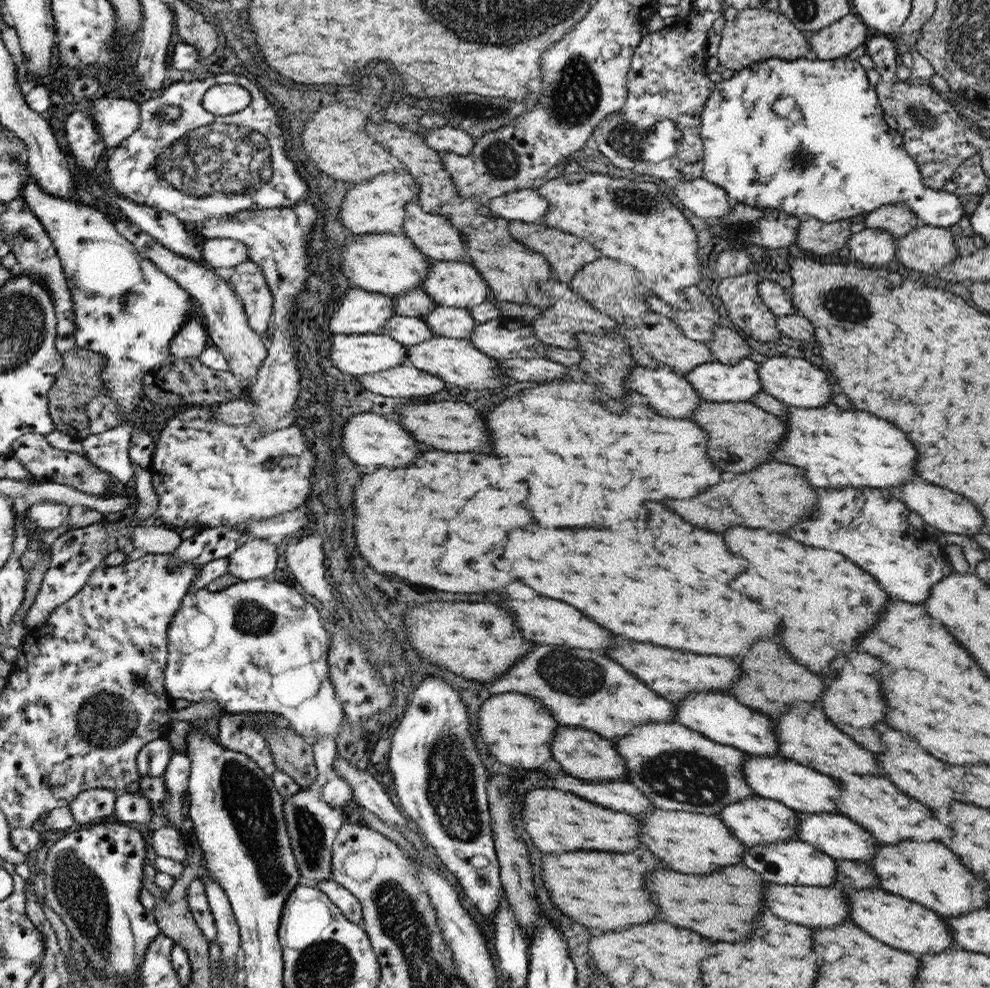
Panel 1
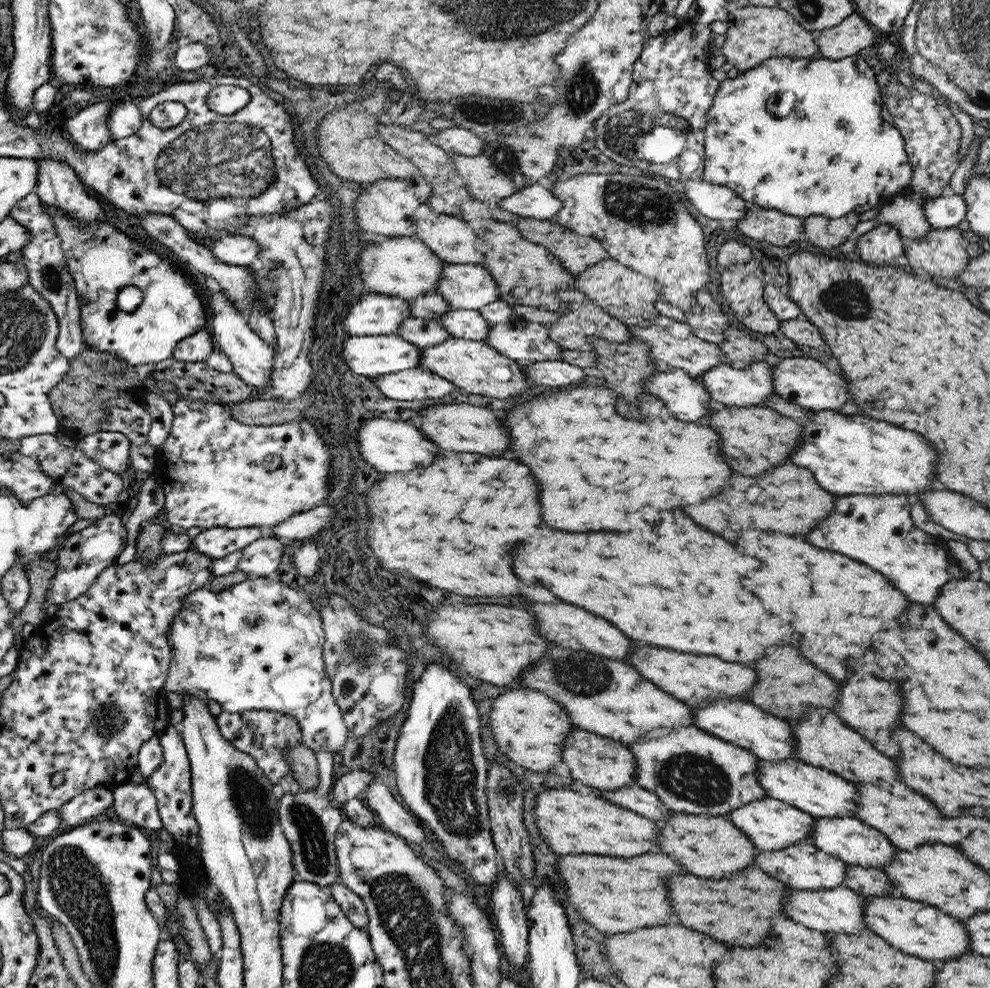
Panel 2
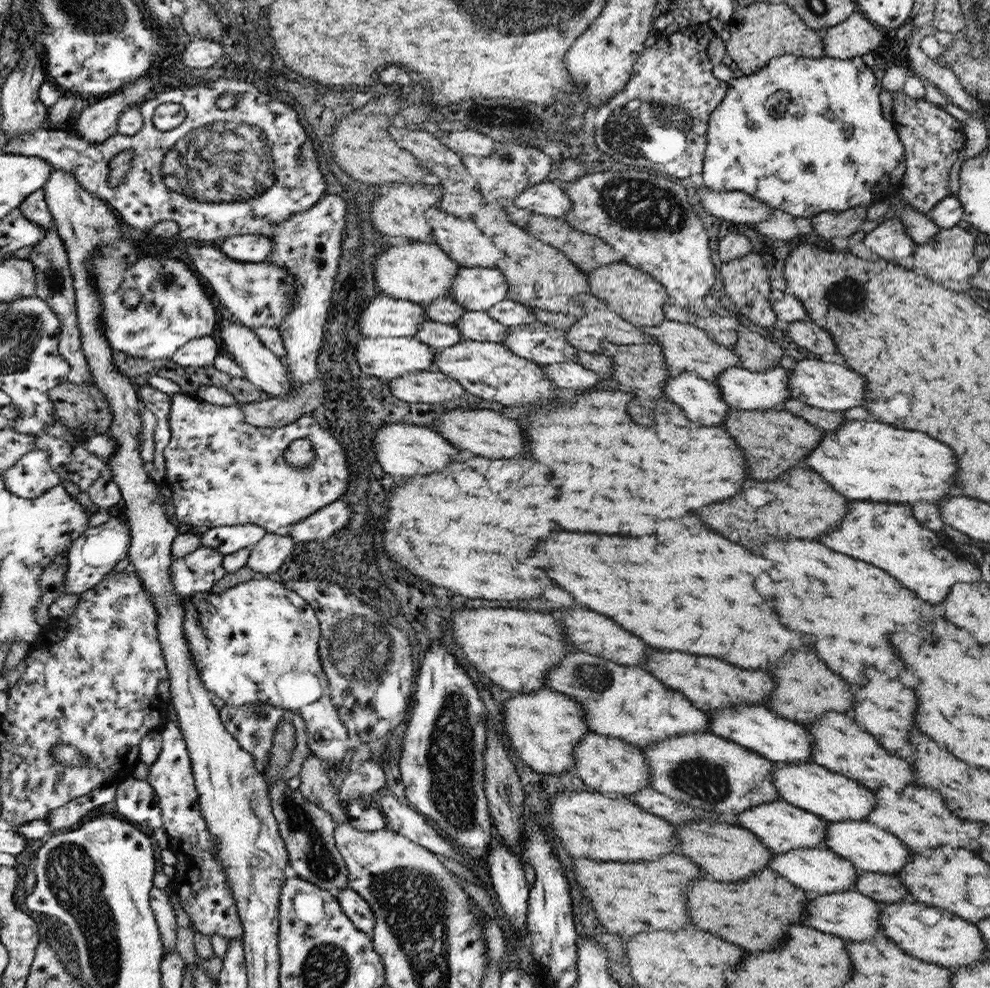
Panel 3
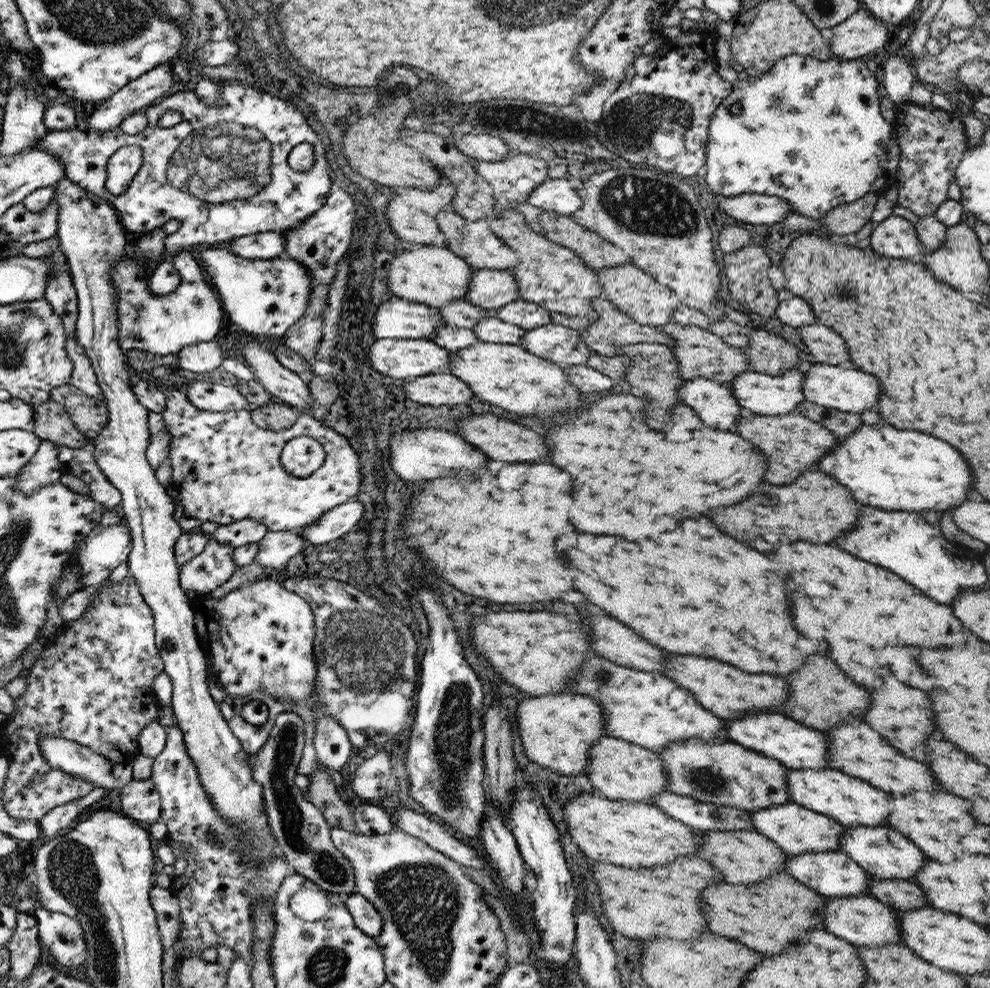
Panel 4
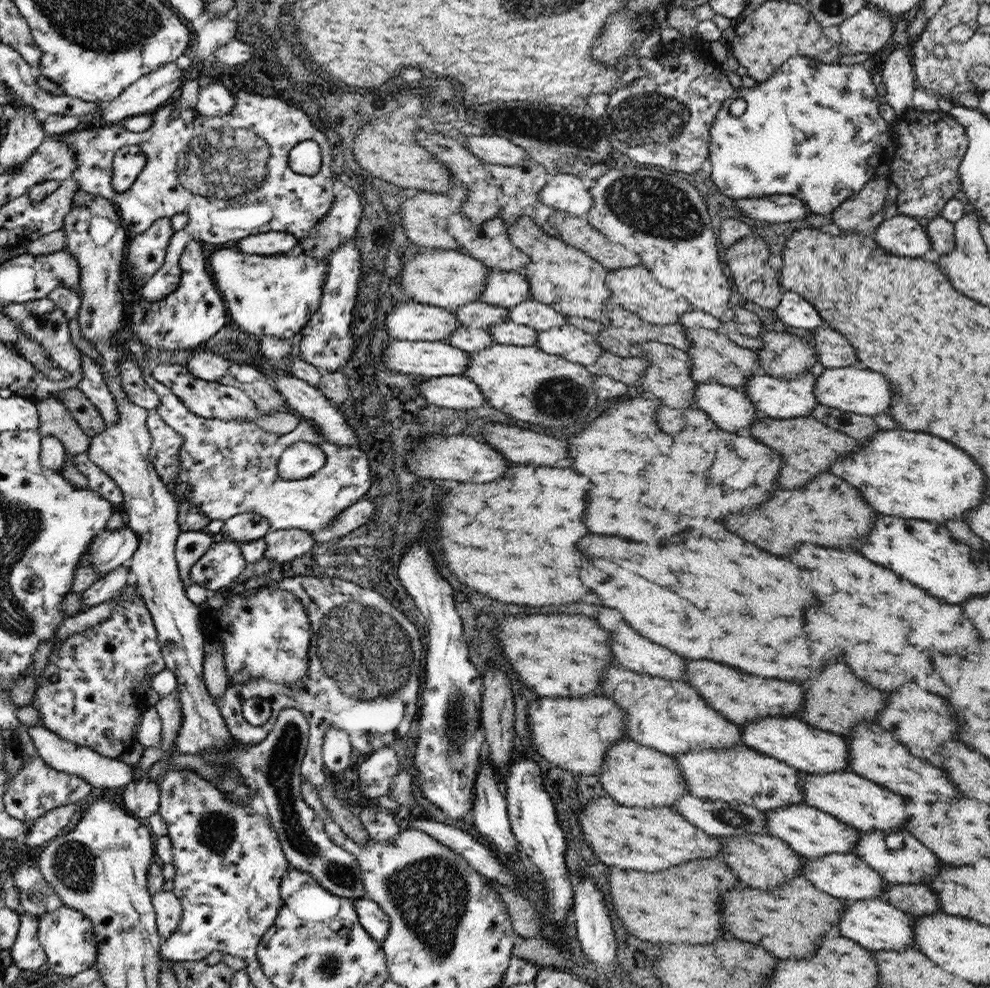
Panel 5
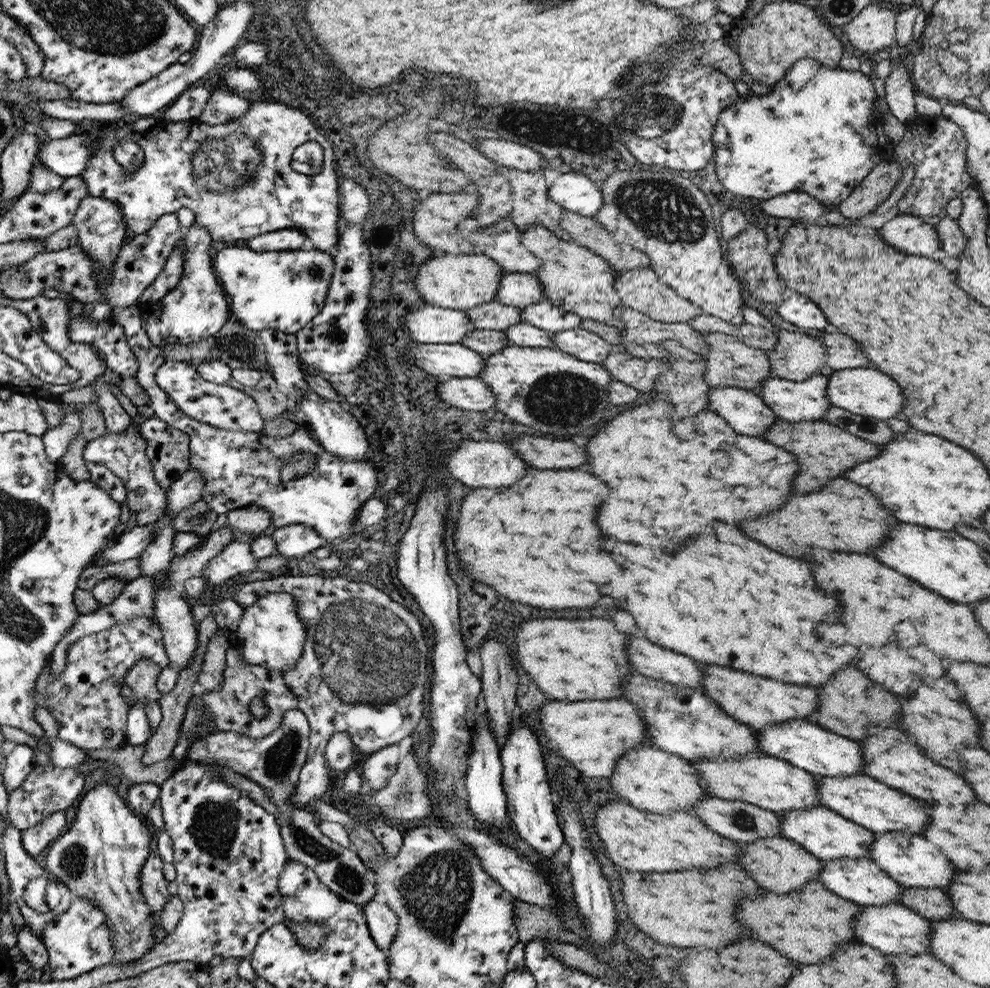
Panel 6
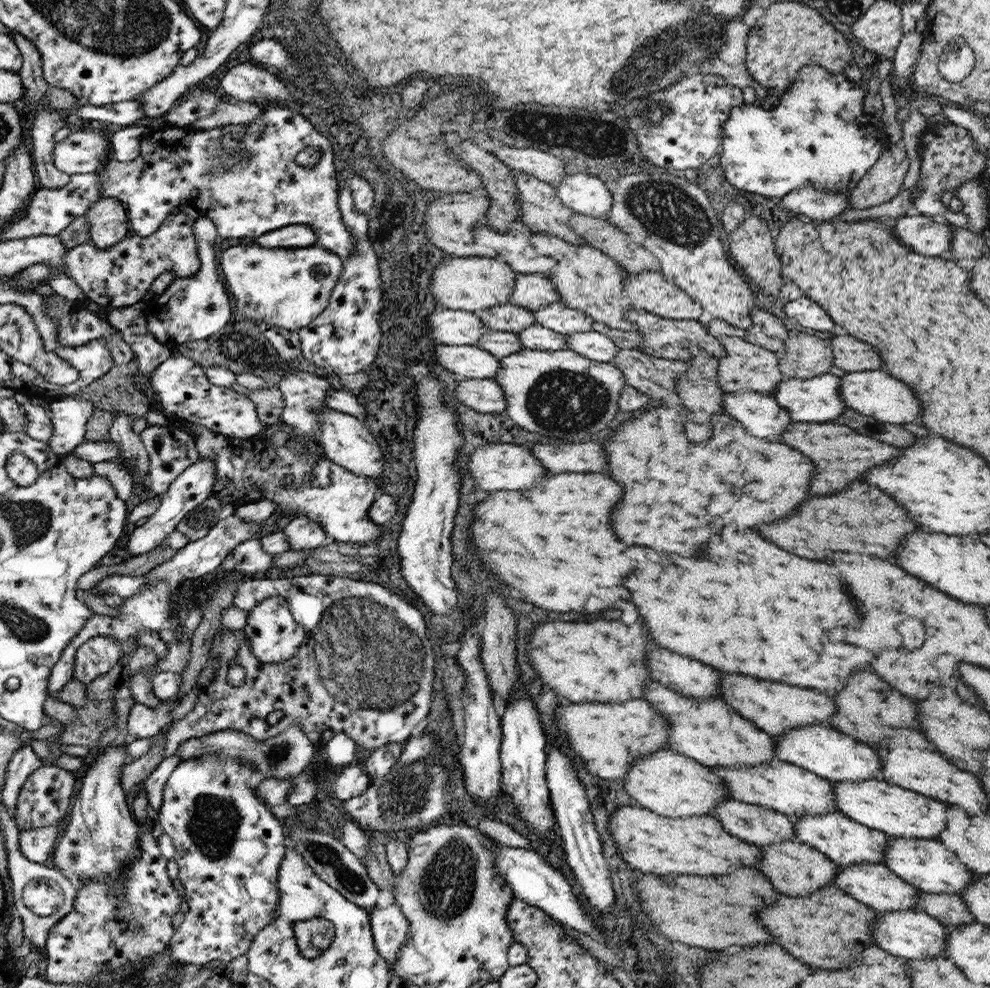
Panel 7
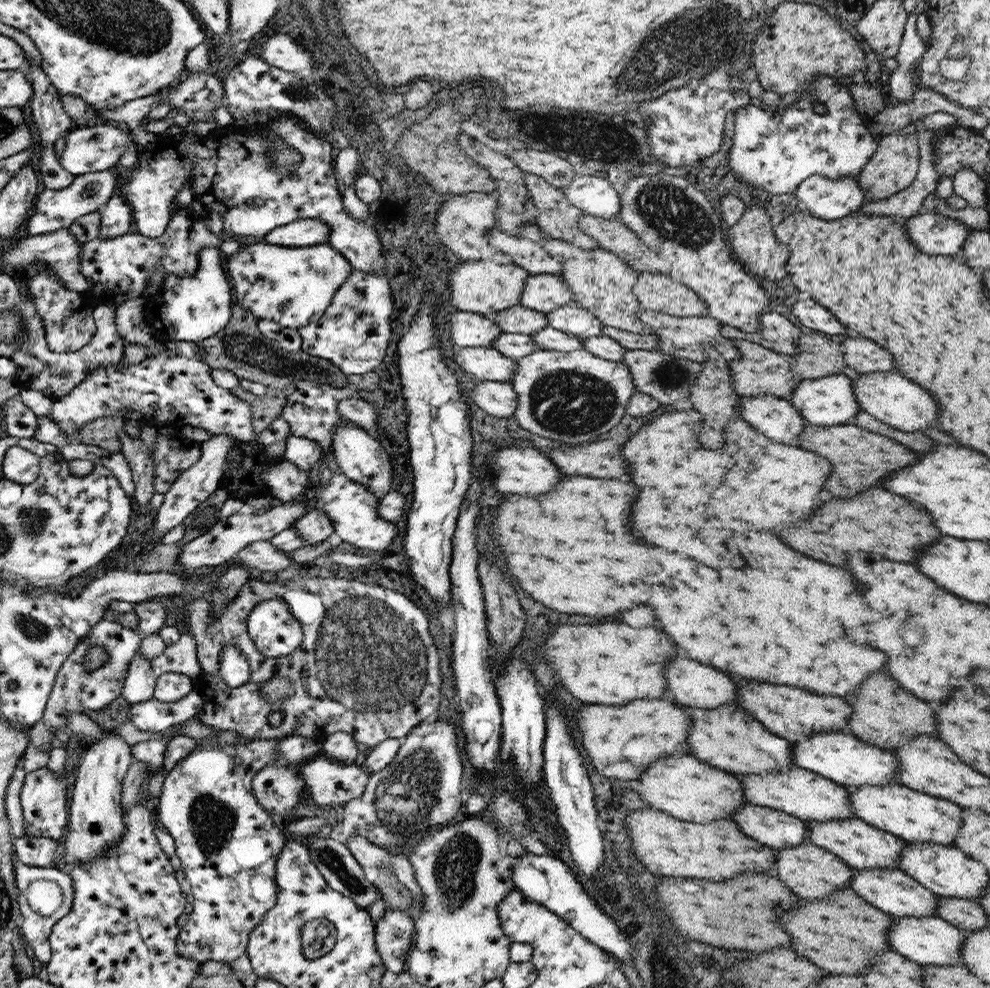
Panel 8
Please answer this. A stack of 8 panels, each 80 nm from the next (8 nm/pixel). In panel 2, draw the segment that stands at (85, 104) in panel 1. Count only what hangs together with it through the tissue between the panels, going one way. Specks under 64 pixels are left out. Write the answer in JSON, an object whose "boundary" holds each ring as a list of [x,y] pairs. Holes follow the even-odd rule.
{"boundary":[[[135,100],[113,104],[109,116],[111,137],[116,140],[136,134],[141,127],[141,110]]]}

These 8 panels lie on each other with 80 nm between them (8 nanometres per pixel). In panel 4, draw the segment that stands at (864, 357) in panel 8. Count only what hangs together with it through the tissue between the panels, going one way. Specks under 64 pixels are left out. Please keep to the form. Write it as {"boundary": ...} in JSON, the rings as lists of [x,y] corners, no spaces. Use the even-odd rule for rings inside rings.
{"boundary":[[[816,322],[796,329],[816,362],[845,366],[850,361],[846,341],[833,328]]]}

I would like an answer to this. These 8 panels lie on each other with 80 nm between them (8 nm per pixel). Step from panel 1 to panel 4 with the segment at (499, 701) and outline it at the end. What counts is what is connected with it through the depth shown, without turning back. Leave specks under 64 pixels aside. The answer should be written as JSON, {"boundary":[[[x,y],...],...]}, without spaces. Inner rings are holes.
{"boundary":[[[570,692],[527,696],[518,705],[516,716],[528,758],[534,760],[537,768],[550,768],[566,776],[582,775],[587,770],[592,745],[607,734],[600,702]]]}

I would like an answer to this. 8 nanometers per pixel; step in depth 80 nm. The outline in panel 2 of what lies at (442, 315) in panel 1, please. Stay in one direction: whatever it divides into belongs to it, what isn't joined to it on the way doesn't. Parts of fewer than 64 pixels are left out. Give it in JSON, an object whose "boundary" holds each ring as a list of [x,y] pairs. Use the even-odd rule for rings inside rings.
{"boundary":[[[451,309],[437,320],[454,338],[487,340],[491,325],[479,310]]]}

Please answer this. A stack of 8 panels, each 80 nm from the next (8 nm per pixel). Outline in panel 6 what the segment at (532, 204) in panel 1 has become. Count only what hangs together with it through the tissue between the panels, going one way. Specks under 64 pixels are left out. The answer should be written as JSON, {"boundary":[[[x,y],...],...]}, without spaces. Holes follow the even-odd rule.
{"boundary":[[[576,172],[560,173],[553,175],[552,180],[548,198],[560,204],[566,212],[594,217],[604,207],[601,188],[588,176]]]}

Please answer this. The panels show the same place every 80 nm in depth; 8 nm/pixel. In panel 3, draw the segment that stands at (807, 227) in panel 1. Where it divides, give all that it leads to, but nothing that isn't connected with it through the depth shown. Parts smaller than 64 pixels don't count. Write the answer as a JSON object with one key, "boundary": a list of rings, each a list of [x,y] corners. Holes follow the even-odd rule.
{"boundary":[[[856,206],[844,212],[824,212],[812,218],[814,234],[832,242],[834,238],[848,238],[859,231],[866,221],[869,206]]]}

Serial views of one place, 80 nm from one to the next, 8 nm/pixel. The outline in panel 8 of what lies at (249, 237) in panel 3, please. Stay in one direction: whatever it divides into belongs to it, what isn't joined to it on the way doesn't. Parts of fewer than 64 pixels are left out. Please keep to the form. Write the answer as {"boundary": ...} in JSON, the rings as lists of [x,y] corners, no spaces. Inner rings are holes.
{"boundary":[[[310,218],[290,222],[272,230],[272,233],[263,238],[263,243],[274,244],[290,248],[315,246],[325,243],[330,235],[330,226],[322,220]]]}

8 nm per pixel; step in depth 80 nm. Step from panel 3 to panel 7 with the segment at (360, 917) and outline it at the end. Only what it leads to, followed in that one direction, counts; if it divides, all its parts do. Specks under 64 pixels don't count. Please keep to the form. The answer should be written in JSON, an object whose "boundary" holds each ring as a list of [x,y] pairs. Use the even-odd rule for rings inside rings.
{"boundary":[[[396,904],[382,909],[372,907],[369,912],[375,945],[384,959],[394,967],[397,952],[401,949],[409,931],[408,919]]]}

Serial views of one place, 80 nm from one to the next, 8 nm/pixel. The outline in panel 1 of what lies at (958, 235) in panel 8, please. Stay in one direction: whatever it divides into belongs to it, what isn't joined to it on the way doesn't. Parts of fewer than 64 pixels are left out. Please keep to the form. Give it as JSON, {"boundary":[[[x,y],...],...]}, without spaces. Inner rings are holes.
{"boundary":[[[865,229],[858,234],[852,234],[846,241],[846,247],[850,249],[853,262],[864,266],[884,267],[886,262],[897,256],[894,240],[890,232]]]}

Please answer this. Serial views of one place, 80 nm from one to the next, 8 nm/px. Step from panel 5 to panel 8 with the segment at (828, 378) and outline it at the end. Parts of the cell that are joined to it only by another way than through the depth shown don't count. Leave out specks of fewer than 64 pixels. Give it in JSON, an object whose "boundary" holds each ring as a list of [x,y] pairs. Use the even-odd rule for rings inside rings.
{"boundary":[[[878,371],[860,373],[858,379],[852,380],[855,388],[855,397],[862,411],[873,414],[880,422],[885,422],[902,432],[918,432],[935,427],[940,408],[932,394],[916,382],[910,382],[903,374],[895,371]]]}

